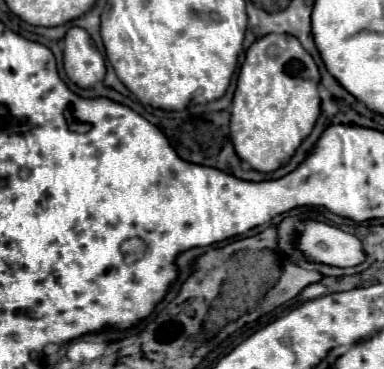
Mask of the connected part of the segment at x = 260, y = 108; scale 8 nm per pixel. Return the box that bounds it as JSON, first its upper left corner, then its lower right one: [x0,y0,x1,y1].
[230,35,320,173]

